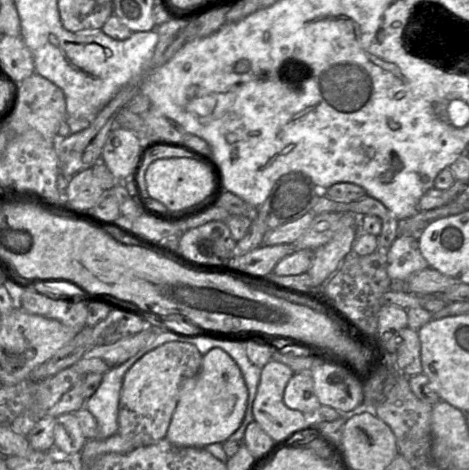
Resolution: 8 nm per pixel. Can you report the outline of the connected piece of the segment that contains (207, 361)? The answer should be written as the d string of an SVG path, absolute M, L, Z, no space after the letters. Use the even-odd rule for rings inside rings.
M212 348L203 355L199 372L181 382L178 402L165 438L180 447L205 447L212 443L224 443L241 425L247 407L247 399L247 387L236 362L221 348Z

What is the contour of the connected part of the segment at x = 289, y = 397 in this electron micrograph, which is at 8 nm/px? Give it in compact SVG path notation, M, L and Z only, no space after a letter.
M310 372L294 373L284 390L283 401L290 409L302 413L313 413L320 408Z

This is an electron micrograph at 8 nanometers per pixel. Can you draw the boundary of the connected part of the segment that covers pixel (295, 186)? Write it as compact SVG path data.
M289 173L275 183L267 199L257 208L257 217L266 223L268 230L294 222L312 210L319 197L325 194L325 190L303 173Z

